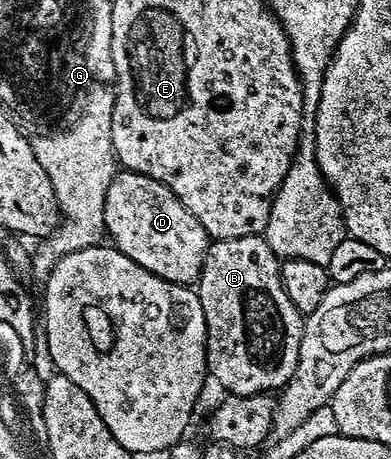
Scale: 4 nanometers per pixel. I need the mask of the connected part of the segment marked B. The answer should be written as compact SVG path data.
M263 236L213 240L209 244L200 272L198 292L202 315L206 319L207 372L218 379L218 383L222 383L225 394L245 397L279 391L294 375L294 367L298 367L298 347L302 347L304 317L298 307L290 303L286 287L282 287L281 264L281 258L277 257Z

